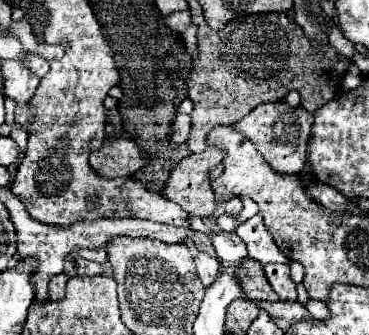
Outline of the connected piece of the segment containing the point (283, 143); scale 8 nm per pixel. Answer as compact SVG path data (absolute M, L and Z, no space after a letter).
M266 102L258 104L248 116L234 124L236 130L242 130L248 140L256 146L262 158L270 164L278 174L300 174L306 164L306 142L310 138L310 128L314 122L314 114L304 110L302 106L292 108L286 102Z

